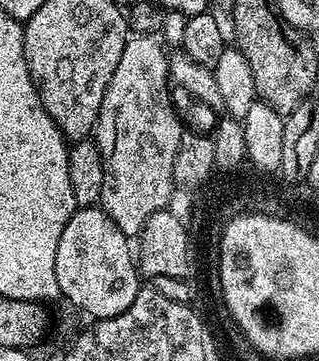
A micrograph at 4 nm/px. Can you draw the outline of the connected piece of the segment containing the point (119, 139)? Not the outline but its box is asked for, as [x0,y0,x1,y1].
[93,36,185,235]

